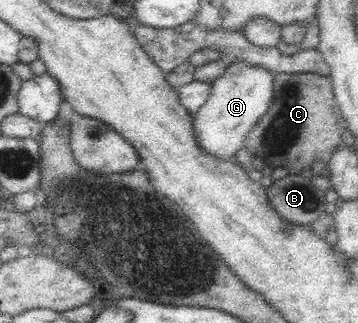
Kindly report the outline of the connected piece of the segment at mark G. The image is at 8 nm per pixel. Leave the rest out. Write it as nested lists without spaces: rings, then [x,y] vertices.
[[[244,62],[228,64],[224,74],[211,83],[208,100],[192,115],[192,131],[198,147],[223,161],[235,160],[250,129],[264,116],[273,99],[273,78],[270,71]]]

